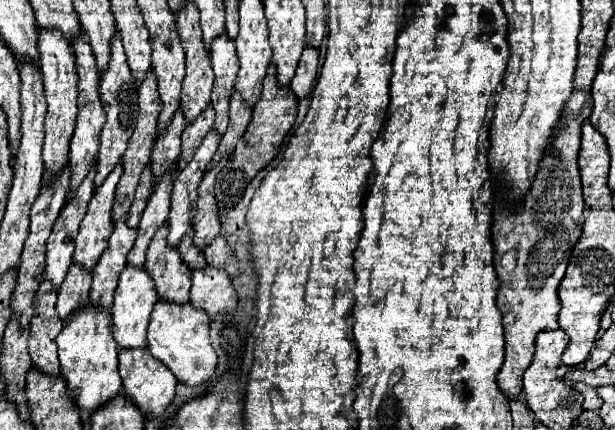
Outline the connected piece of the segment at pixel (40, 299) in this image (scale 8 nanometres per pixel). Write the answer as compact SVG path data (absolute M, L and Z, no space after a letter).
M42 282L36 292L36 308L30 320L28 350L34 368L38 368L42 374L58 378L60 364L58 364L56 336L62 332L64 322L56 316L54 304L56 304L56 292L48 282Z

